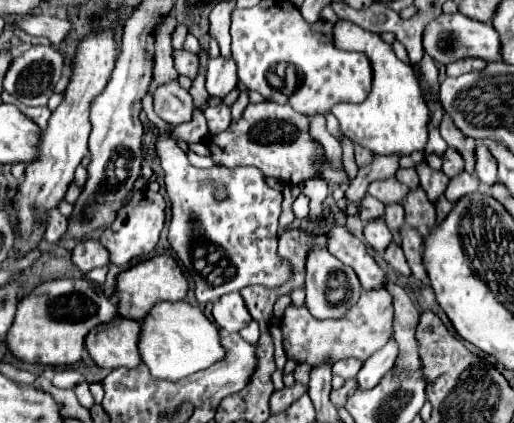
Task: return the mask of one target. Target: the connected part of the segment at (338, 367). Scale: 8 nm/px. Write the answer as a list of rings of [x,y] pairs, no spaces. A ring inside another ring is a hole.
[[[355,358],[342,359],[336,362],[334,366],[332,366],[332,372],[334,374],[338,374],[338,376],[342,376],[344,380],[348,380],[348,378],[354,378],[356,374],[358,374],[358,370],[362,367],[362,362]]]

